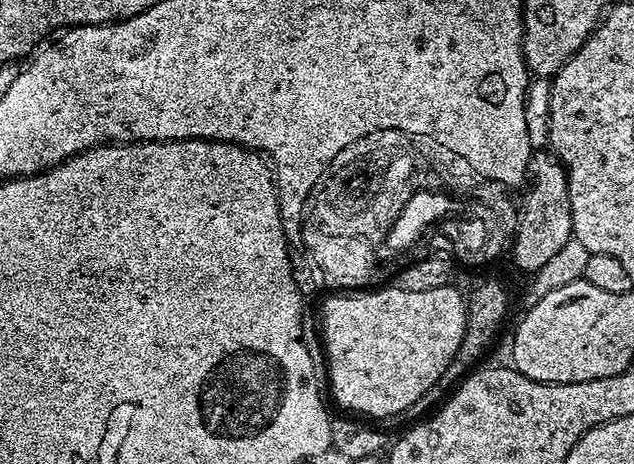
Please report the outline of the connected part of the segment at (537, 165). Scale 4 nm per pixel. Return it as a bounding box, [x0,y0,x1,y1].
[511,151,574,275]

